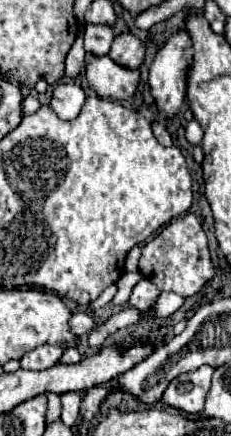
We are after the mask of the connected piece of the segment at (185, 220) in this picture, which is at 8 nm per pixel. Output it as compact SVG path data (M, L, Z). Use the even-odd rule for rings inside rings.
M183 214L171 220L151 242L143 246L143 254L139 260L141 274L155 282L163 292L177 292L185 298L199 294L213 278L215 278L215 264L211 260L207 236L193 214Z

